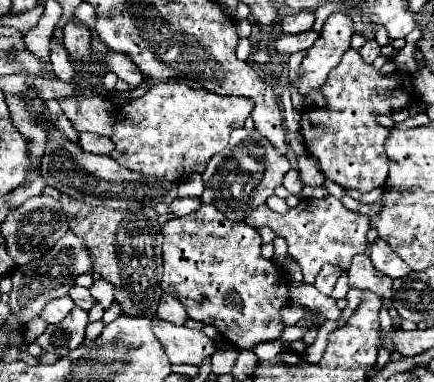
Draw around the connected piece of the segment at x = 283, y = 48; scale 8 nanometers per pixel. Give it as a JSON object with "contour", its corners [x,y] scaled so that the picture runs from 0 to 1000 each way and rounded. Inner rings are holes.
{"contour":[[[710,79],[696,89],[677,89],[677,94],[650,89],[622,110],[622,126],[641,141],[677,141],[677,136],[719,126],[719,115],[724,115],[724,105],[733,105],[733,94],[737,94],[737,84],[728,84],[728,79]]]}

